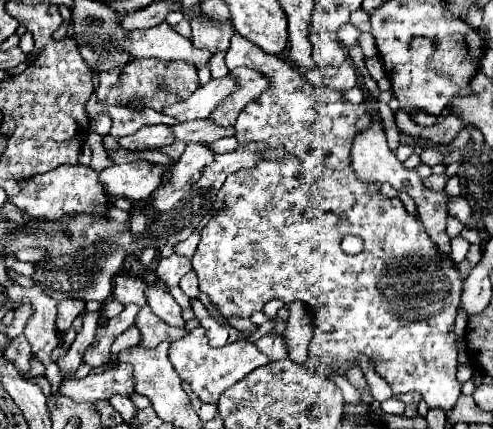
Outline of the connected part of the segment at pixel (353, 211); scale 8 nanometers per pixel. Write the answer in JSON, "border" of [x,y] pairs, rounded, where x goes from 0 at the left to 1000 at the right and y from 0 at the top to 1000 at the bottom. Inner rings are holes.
{"border":[[[477,79],[477,89],[469,93],[469,112],[456,126],[456,149],[460,149],[465,163],[473,163],[481,154],[501,154],[509,163],[529,168],[546,186],[546,205],[533,219],[525,219],[517,233],[509,233],[493,252],[493,261],[485,266],[485,275],[477,284],[477,322],[485,326],[485,340],[501,340],[505,331],[521,331],[521,336],[533,336],[533,345],[546,345],[546,350],[554,350],[554,345],[582,350],[582,368],[574,368],[566,378],[525,373],[513,392],[481,396],[473,410],[460,415],[460,424],[452,429],[452,438],[444,443],[440,466],[436,466],[436,476],[452,476],[452,490],[420,517],[420,527],[408,541],[408,564],[400,573],[400,587],[387,601],[391,629],[404,643],[404,676],[412,685],[420,685],[424,699],[432,709],[440,709],[444,727],[460,741],[465,737],[505,741],[517,723],[529,723],[554,695],[570,695],[578,704],[611,699],[631,718],[631,727],[639,737],[639,746],[635,746],[635,788],[631,788],[631,802],[627,802],[627,834],[615,844],[615,853],[623,853],[623,862],[639,862],[639,872],[655,872],[663,881],[700,876],[708,848],[728,853],[724,825],[736,821],[748,834],[761,867],[793,900],[793,909],[801,918],[822,918],[822,914],[834,914],[834,909],[850,909],[858,918],[858,932],[870,946],[895,946],[903,960],[911,960],[915,946],[923,942],[923,932],[935,918],[935,895],[923,881],[923,872],[927,872],[927,811],[923,811],[919,765],[923,765],[923,737],[927,737],[927,718],[931,718],[943,648],[927,629],[915,597],[899,601],[899,592],[890,592],[890,578],[882,573],[882,564],[874,564],[874,550],[858,536],[858,522],[850,517],[850,508],[842,499],[826,494],[809,462],[781,462],[773,452],[773,429],[769,424],[728,424],[728,415],[720,415],[720,401],[712,396],[712,331],[716,331],[720,312],[728,312],[728,303],[736,303],[736,294],[753,289],[753,266],[761,266],[761,275],[769,275],[765,242],[757,233],[740,233],[736,242],[712,242],[684,210],[631,200],[598,159],[590,159],[586,149],[578,149],[562,131],[550,131],[550,126],[533,121],[525,107],[509,103],[505,93],[497,93],[485,79]],[[700,545],[720,545],[736,559],[736,583],[728,592],[700,592],[692,583],[692,559],[696,559]]]}

